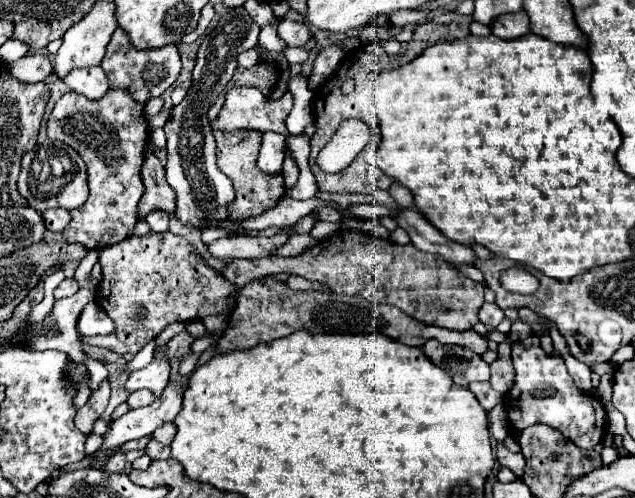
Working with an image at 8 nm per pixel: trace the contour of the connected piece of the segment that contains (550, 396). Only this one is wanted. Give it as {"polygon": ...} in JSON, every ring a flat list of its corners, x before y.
{"polygon":[[529,336,525,340,517,340,511,344,511,360,515,366,515,384,505,396,507,414,515,436,531,424,547,424,557,428,565,438,569,438,579,448,595,448,605,434,605,410,603,404,583,390,579,390,565,368,565,360,559,350,553,354,541,348,537,336]]}

